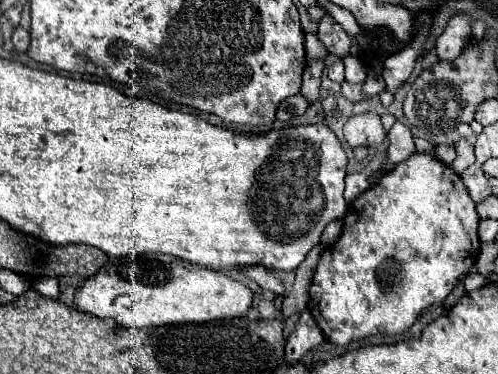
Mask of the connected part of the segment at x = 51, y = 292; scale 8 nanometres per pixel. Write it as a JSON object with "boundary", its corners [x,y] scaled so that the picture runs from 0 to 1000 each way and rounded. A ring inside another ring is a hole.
{"boundary":[[[86,743],[86,749],[74,749],[66,759],[66,770],[74,781],[82,781],[86,791],[98,791],[98,797],[114,797],[118,791],[118,759],[110,743]]]}

